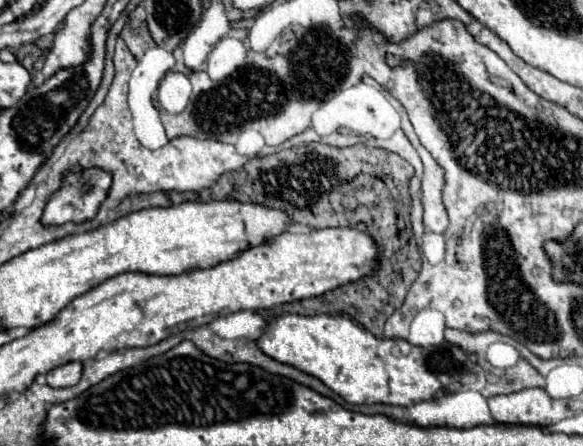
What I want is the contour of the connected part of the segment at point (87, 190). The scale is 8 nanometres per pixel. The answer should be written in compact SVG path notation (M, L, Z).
M91 168L77 174L67 174L59 192L51 196L43 212L43 224L65 224L69 220L91 220L105 198L111 176Z

